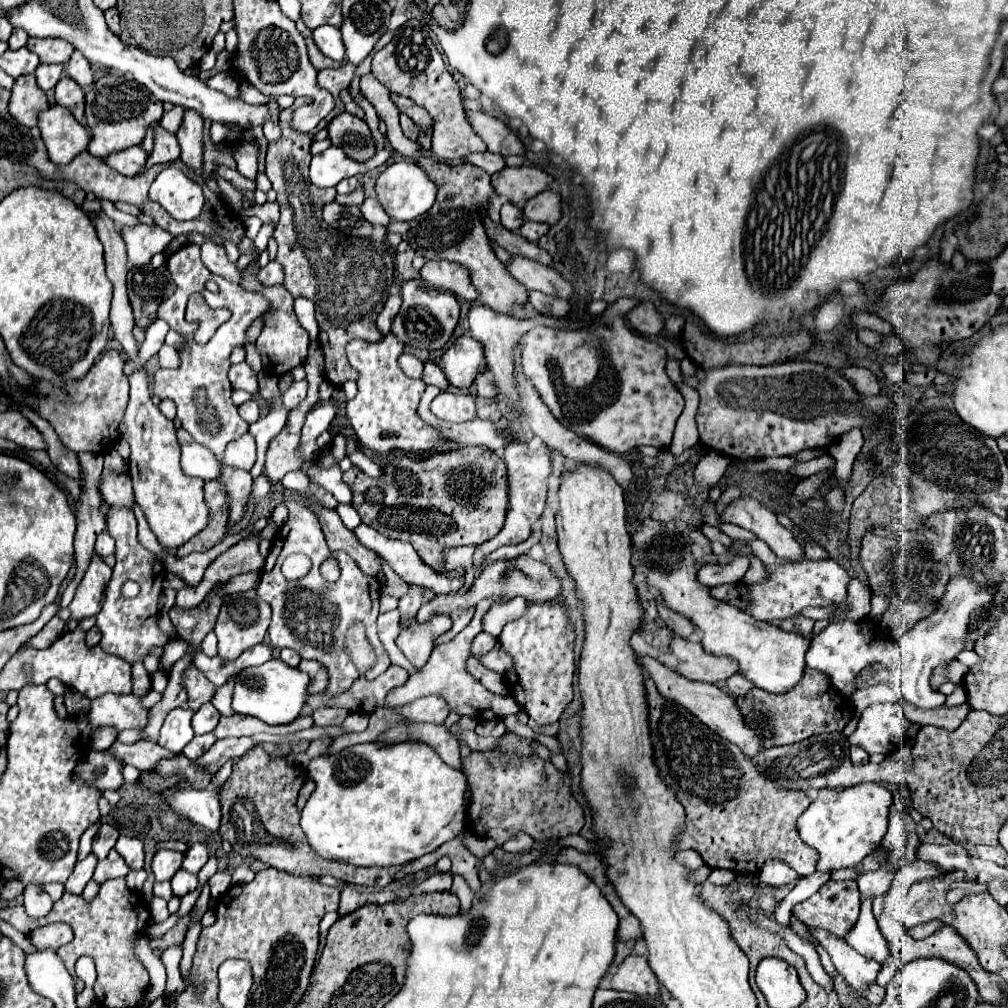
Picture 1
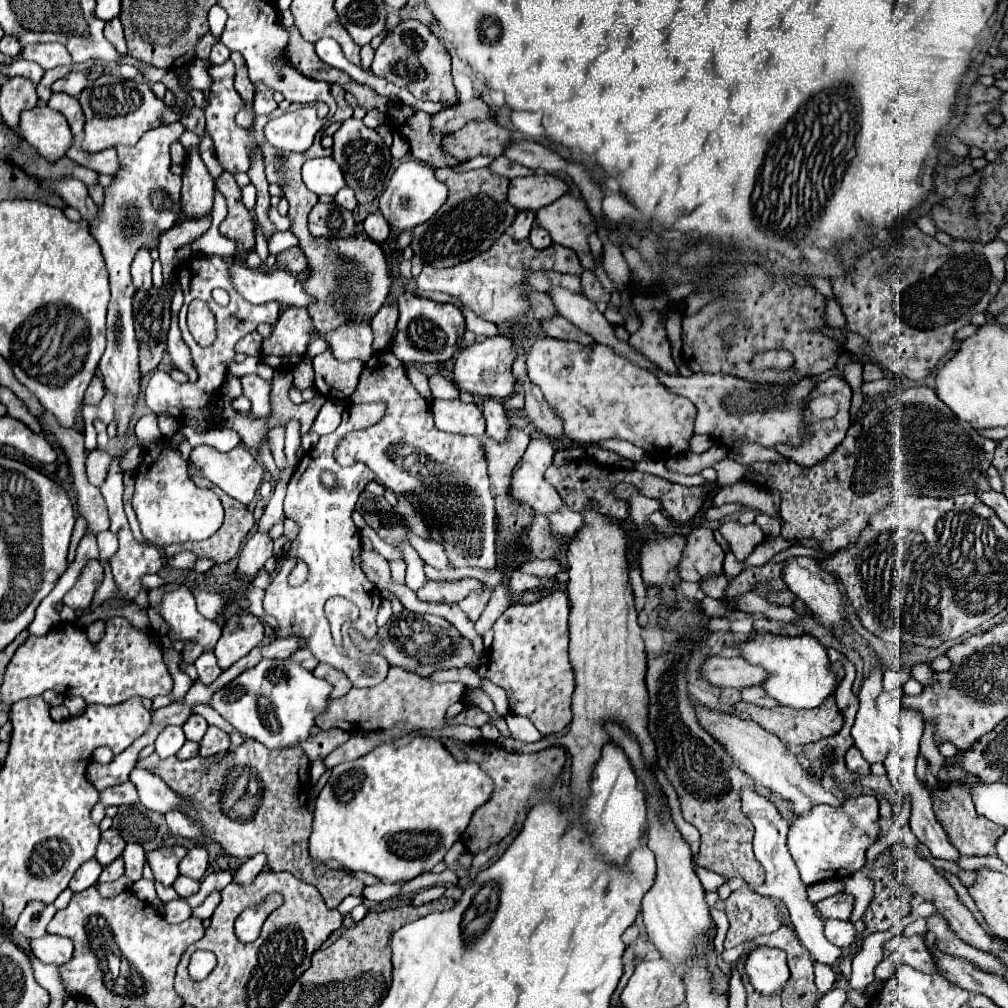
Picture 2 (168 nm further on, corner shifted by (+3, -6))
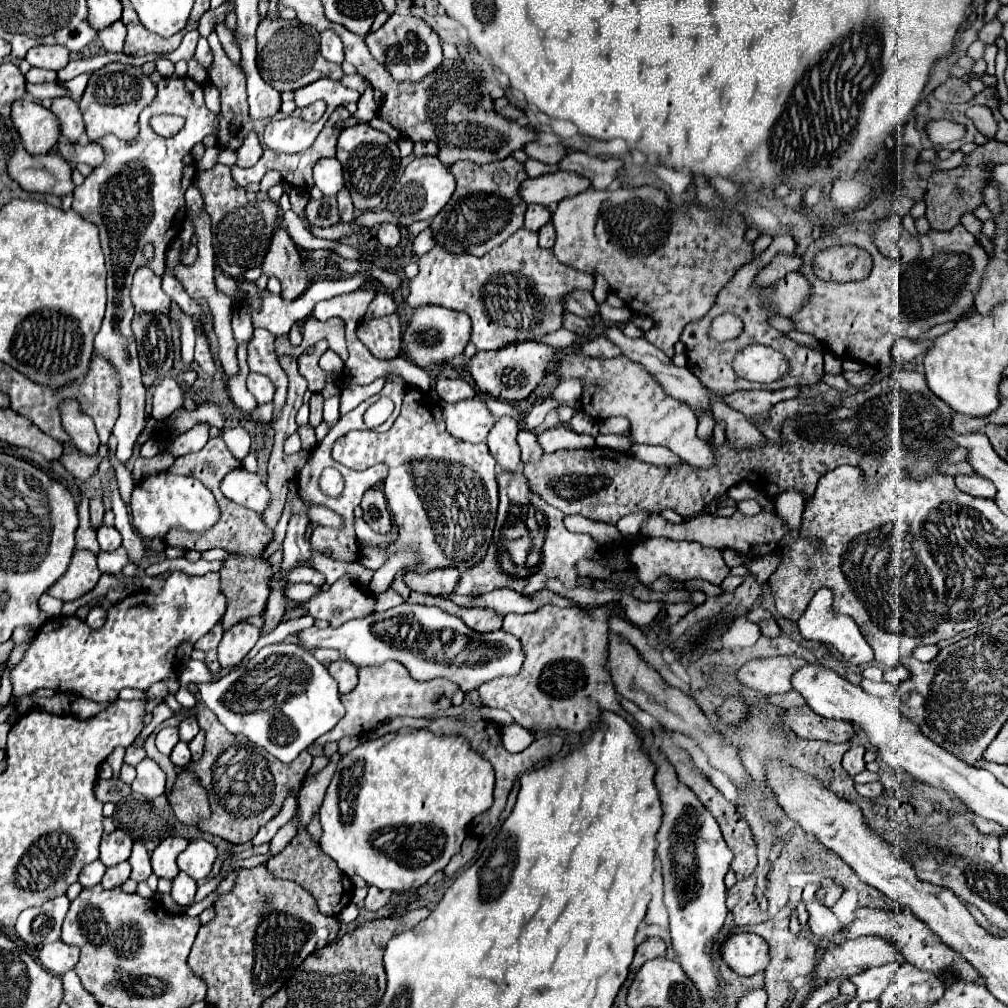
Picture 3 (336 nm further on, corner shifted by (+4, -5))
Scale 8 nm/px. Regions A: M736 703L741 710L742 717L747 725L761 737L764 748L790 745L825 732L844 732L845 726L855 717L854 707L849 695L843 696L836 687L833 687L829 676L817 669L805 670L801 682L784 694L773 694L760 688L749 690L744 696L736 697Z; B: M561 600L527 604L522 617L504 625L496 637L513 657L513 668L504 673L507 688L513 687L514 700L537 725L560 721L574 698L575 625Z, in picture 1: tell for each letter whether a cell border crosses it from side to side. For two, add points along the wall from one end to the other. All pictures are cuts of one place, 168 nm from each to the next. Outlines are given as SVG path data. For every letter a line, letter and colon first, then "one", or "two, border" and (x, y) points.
A: one
B: one

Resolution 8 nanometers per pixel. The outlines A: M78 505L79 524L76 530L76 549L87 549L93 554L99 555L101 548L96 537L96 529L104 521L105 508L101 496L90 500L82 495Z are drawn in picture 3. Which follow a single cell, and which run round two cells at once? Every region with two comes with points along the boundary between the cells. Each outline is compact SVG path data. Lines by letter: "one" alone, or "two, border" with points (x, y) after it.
A: two, border (90, 500), (89, 521), (95, 529)

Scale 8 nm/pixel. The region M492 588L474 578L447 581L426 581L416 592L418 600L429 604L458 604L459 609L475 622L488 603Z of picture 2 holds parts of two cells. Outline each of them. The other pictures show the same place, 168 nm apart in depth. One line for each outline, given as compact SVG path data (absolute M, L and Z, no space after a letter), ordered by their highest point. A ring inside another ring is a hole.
M474 578L454 582L429 580L416 592L416 596L421 602L429 604L457 604L473 592L485 591L485 588L487 585Z
M485 588L485 591L473 592L470 596L465 597L461 603L457 603L458 607L472 622L475 622L480 617L486 603L488 603L491 592L492 588Z

